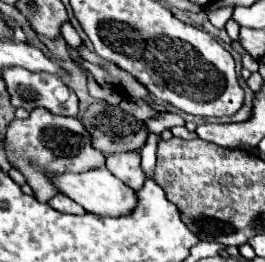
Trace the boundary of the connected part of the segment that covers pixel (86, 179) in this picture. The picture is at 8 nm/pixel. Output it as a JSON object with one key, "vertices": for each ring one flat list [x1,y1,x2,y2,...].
{"vertices":[[105,167,93,169,93,171,83,171,83,173,61,173,61,175,49,175,51,183,57,187,59,193,67,195,75,203,79,203,87,213,95,215,107,215,107,217,117,217,117,215,127,215,135,203,135,191,129,189,123,181,119,181,113,173,109,173]]}

